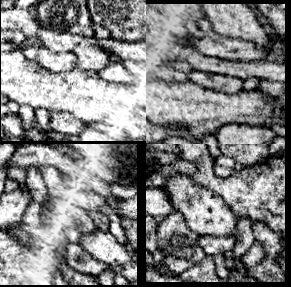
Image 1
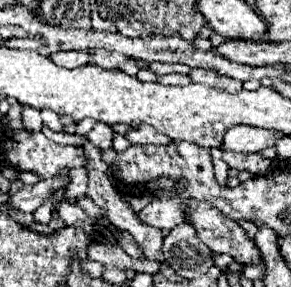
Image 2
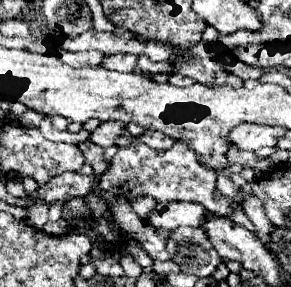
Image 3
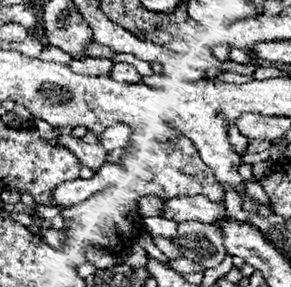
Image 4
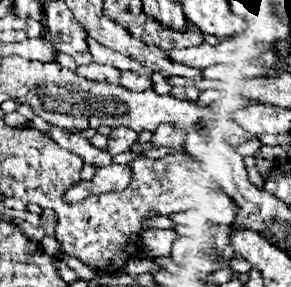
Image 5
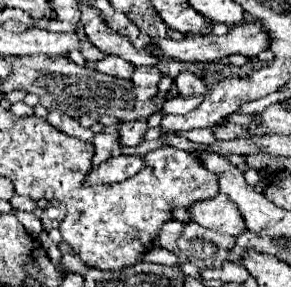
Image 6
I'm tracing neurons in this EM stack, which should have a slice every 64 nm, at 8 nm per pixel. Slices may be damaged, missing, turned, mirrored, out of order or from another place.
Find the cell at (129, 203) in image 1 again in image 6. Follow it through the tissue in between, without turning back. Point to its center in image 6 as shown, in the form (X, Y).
(216, 214)

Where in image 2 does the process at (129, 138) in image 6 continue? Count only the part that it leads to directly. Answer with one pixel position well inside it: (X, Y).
(102, 136)

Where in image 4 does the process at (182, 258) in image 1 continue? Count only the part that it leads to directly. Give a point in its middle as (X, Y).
(201, 242)

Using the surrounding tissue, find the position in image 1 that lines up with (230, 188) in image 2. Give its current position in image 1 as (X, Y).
(227, 176)

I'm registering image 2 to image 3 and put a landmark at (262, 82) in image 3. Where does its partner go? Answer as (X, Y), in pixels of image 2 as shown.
(262, 82)

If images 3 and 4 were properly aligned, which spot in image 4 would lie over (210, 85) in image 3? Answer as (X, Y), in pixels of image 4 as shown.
(212, 79)

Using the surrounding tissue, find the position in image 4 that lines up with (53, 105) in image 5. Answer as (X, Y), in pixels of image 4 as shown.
(53, 103)

